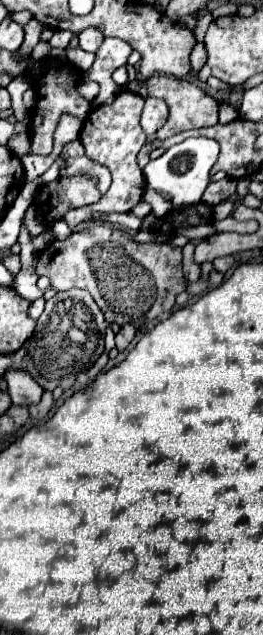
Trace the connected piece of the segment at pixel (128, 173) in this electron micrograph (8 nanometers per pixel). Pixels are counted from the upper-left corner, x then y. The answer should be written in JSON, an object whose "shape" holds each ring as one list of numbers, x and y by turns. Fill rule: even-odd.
{"shape":[[123,90,109,106,99,106,89,112,79,140,83,142,85,154,91,160,109,168,113,182,99,202,81,206,77,210,69,210,65,214,65,222,69,224,69,228,75,228,79,222,89,220,91,212,129,212,143,198,145,176,143,176,143,170,137,166,137,154,145,144,147,136,141,130,141,110,143,110,143,98,135,92]]}

